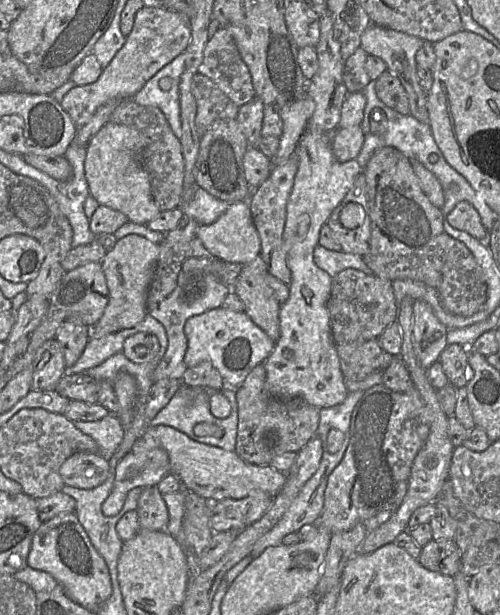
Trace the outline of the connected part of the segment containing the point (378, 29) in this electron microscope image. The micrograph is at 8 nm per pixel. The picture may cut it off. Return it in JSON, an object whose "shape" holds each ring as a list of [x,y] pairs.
{"shape":[[[371,23],[361,35],[360,48],[368,54],[381,58],[387,65],[387,69],[401,82],[408,96],[410,115],[420,122],[428,123],[427,95],[423,92],[417,78],[416,53],[423,40],[403,32],[395,31]]]}

